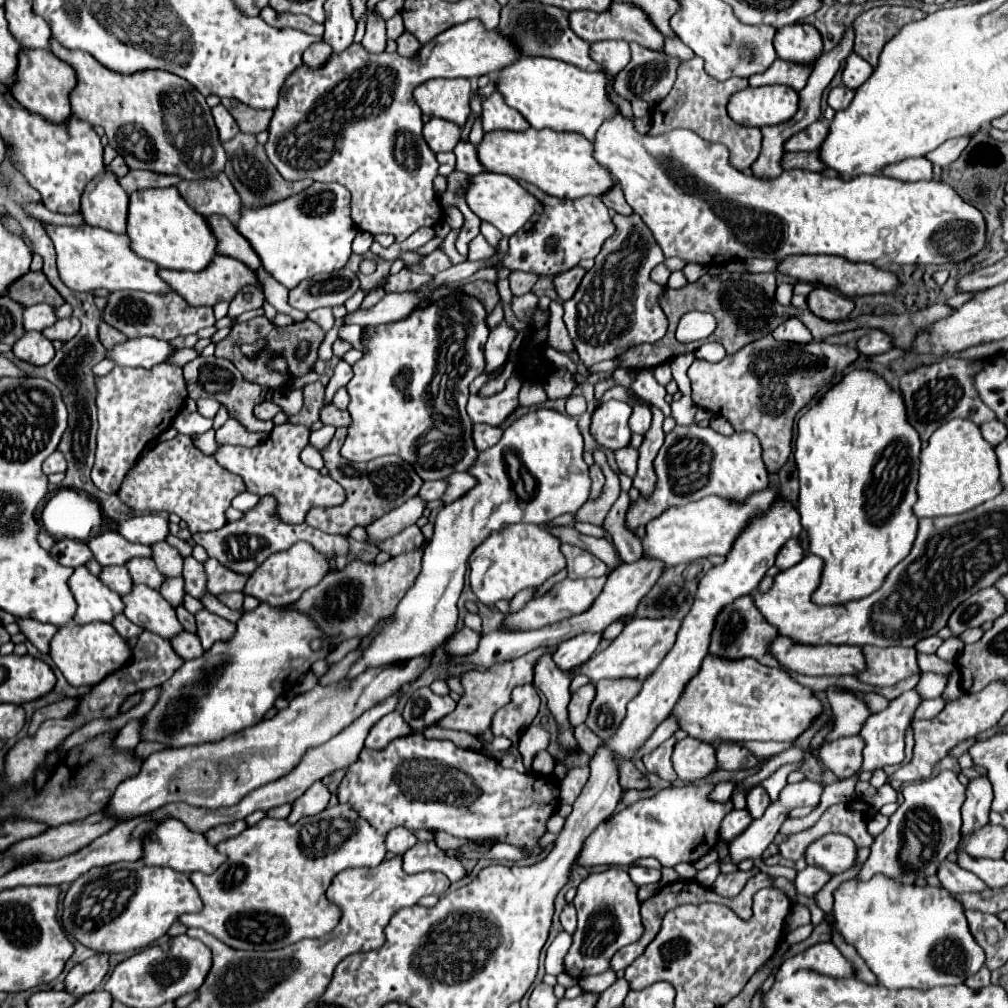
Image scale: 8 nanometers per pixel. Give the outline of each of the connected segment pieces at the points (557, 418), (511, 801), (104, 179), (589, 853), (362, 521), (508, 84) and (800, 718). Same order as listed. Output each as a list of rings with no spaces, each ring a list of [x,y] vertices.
[[[537,409],[503,431],[501,441],[487,451],[481,451],[477,463],[469,469],[473,477],[477,477],[477,485],[459,501],[445,505],[435,517],[435,533],[423,553],[423,567],[417,575],[415,583],[409,587],[401,603],[397,605],[393,617],[385,619],[381,631],[369,641],[367,649],[363,649],[361,657],[351,665],[349,673],[345,675],[347,681],[361,675],[365,669],[385,667],[385,665],[401,665],[413,657],[431,655],[439,645],[445,643],[455,633],[457,627],[457,601],[463,591],[467,559],[473,549],[483,543],[489,533],[503,529],[505,525],[513,523],[547,523],[563,513],[575,513],[583,503],[587,503],[591,493],[591,477],[589,469],[583,461],[583,437],[579,433],[577,421],[569,415],[561,415],[553,409]]]
[[[411,733],[393,739],[387,749],[363,749],[359,761],[347,767],[347,775],[339,785],[339,801],[351,803],[359,817],[367,819],[383,835],[395,827],[407,827],[409,831],[443,829],[477,845],[509,843],[523,849],[527,857],[533,857],[543,853],[539,839],[547,833],[545,825],[559,807],[559,785],[551,775],[505,769],[497,759],[479,751],[457,747],[451,741],[427,739],[423,733]]]
[[[111,169],[97,175],[85,187],[81,195],[81,215],[85,223],[109,229],[113,233],[125,233],[127,227],[129,195],[121,189],[119,179]]]
[[[685,785],[659,791],[651,799],[637,801],[601,823],[583,843],[575,865],[633,865],[637,859],[655,857],[663,867],[675,867],[681,861],[695,863],[709,853],[719,839],[719,825],[733,809],[733,803],[711,803],[707,799],[711,785]]]
[[[343,427],[335,431],[333,439],[321,451],[321,455],[323,455],[325,467],[329,469],[329,477],[335,479],[339,485],[345,487],[345,503],[341,507],[315,509],[315,511],[311,509],[307,513],[307,519],[305,519],[307,525],[311,525],[315,529],[321,529],[323,533],[329,533],[329,535],[349,535],[349,531],[353,529],[353,525],[371,525],[373,521],[377,521],[379,517],[383,517],[391,509],[397,509],[407,499],[415,497],[417,491],[423,485],[423,481],[415,473],[415,469],[407,461],[403,461],[401,457],[397,457],[397,455],[377,457],[377,459],[367,461],[367,463],[345,461],[339,455],[341,435],[345,435]]]
[[[521,57],[513,65],[503,67],[493,81],[505,103],[517,109],[533,129],[575,131],[593,141],[597,127],[617,113],[617,105],[607,97],[605,75],[577,69],[565,61],[549,57]]]
[[[707,655],[701,671],[689,681],[671,715],[679,719],[681,729],[685,729],[689,737],[701,741],[731,739],[735,743],[743,743],[743,741],[795,741],[803,731],[809,729],[809,725],[821,713],[823,713],[823,703],[813,695],[813,691],[793,681],[785,671],[765,667],[759,661],[753,661],[751,657],[737,661],[723,661],[719,657]]]

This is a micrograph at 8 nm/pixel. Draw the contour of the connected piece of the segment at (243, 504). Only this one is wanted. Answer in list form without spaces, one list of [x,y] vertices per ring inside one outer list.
[[[241,493],[239,497],[233,499],[233,507],[239,509],[239,511],[249,511],[249,509],[253,509],[257,503],[259,503],[259,497],[255,497],[255,495],[251,495],[251,493]]]

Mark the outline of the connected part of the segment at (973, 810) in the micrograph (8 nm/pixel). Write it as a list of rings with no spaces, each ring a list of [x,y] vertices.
[[[987,775],[971,779],[971,783],[967,785],[967,799],[963,803],[963,827],[961,827],[963,837],[975,833],[981,825],[989,823],[991,801],[993,801],[993,789]]]

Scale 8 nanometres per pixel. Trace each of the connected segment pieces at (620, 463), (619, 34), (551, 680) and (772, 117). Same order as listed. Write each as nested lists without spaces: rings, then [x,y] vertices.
[[[633,447],[617,449],[617,451],[615,451],[615,459],[617,459],[617,467],[619,467],[621,473],[625,473],[625,475],[629,475],[629,477],[635,477],[639,453],[637,453]]]
[[[611,1],[611,7],[605,13],[597,13],[597,11],[573,11],[569,13],[569,23],[571,29],[585,41],[595,43],[595,41],[605,41],[605,39],[623,39],[627,43],[635,41],[647,49],[655,49],[655,51],[663,51],[663,35],[657,31],[657,27],[651,25],[649,15],[643,9],[637,9],[629,3],[617,3]]]
[[[545,653],[545,657],[541,657],[541,661],[537,661],[537,669],[533,671],[533,683],[547,697],[549,711],[561,727],[561,733],[559,733],[561,747],[563,749],[577,749],[577,741],[573,737],[573,727],[567,717],[567,705],[571,699],[571,693],[569,693],[571,679],[567,677],[567,673],[557,669],[551,655]]]
[[[785,85],[747,87],[737,91],[727,105],[729,117],[747,127],[767,127],[789,121],[799,107],[799,95]]]

